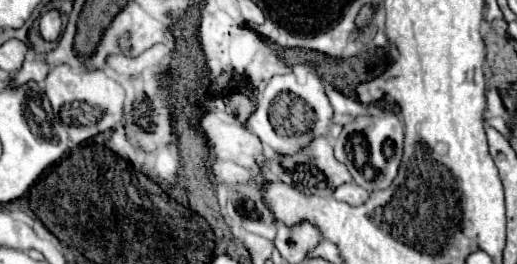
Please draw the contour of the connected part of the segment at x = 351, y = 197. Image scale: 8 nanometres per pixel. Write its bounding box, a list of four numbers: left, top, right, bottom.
[334,183,370,205]

